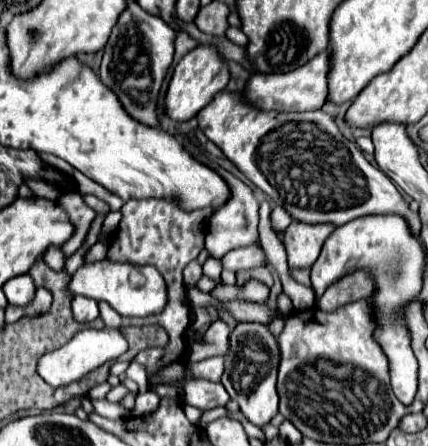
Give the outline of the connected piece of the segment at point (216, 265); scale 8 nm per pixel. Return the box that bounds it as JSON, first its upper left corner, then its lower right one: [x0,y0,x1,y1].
[202,259,222,281]

